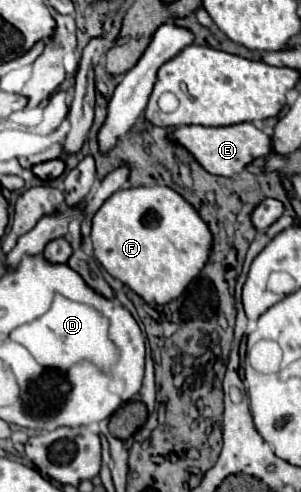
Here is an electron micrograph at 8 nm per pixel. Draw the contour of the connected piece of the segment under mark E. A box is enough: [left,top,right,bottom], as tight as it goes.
[168,122,270,176]

